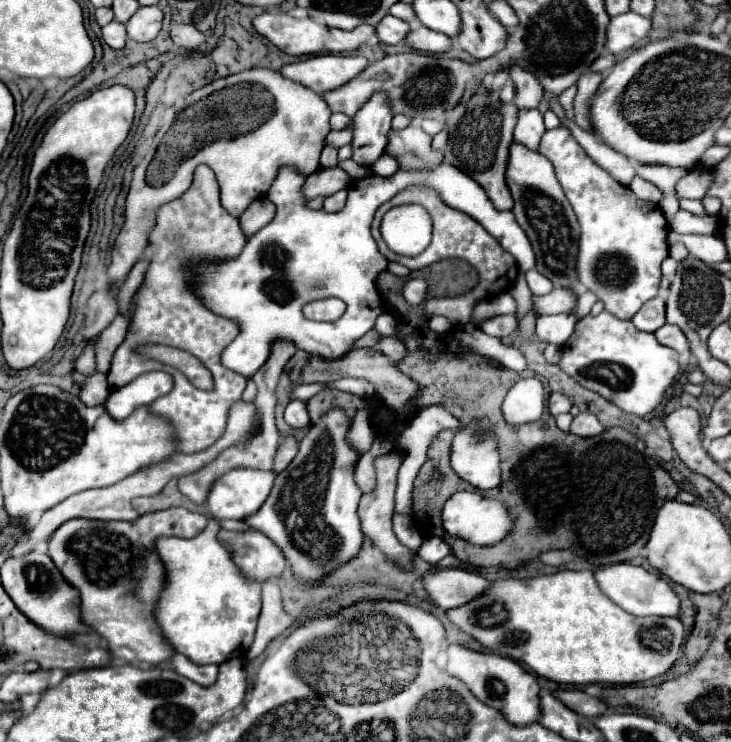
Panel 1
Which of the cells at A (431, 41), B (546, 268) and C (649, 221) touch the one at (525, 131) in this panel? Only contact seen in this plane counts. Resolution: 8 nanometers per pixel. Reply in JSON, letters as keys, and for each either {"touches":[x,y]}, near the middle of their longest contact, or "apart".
{"A":"apart","B":{"touches":[524,145]},"C":{"touches":[541,139]}}

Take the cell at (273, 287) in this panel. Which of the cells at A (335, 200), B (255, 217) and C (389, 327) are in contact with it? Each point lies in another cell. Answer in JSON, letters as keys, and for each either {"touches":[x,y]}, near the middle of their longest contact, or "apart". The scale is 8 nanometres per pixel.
{"A":{"touches":[333,212]},"B":{"touches":[269,221]},"C":{"touches":[377,317]}}

